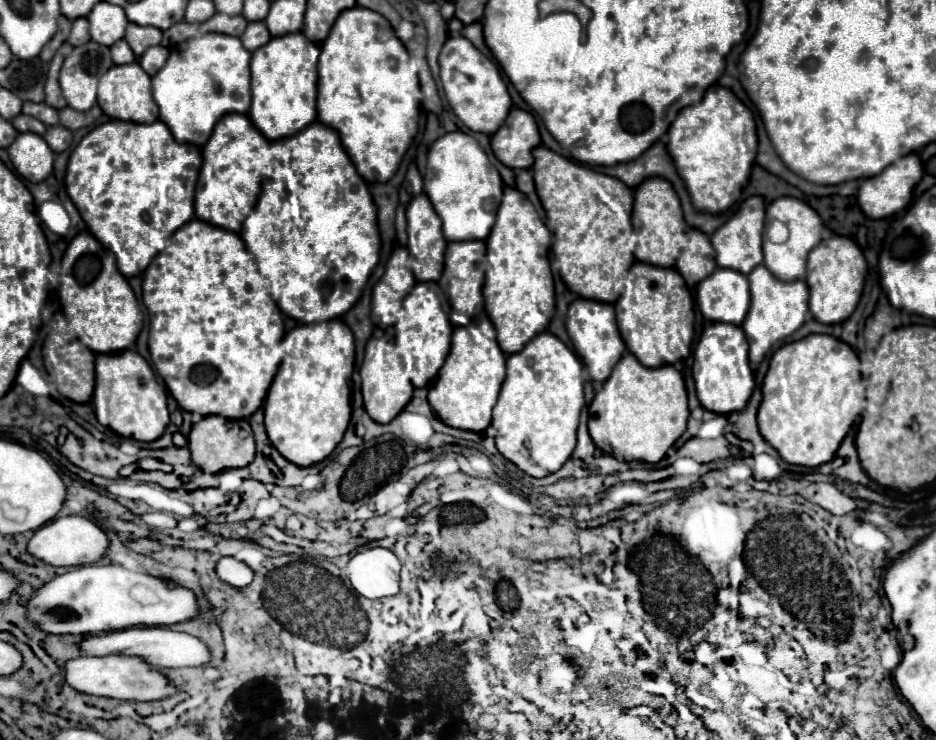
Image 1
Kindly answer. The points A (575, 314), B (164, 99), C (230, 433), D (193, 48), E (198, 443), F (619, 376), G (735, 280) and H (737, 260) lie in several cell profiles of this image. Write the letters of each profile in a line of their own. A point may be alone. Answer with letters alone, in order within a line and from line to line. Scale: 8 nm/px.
A
B D
C E
F
G
H

